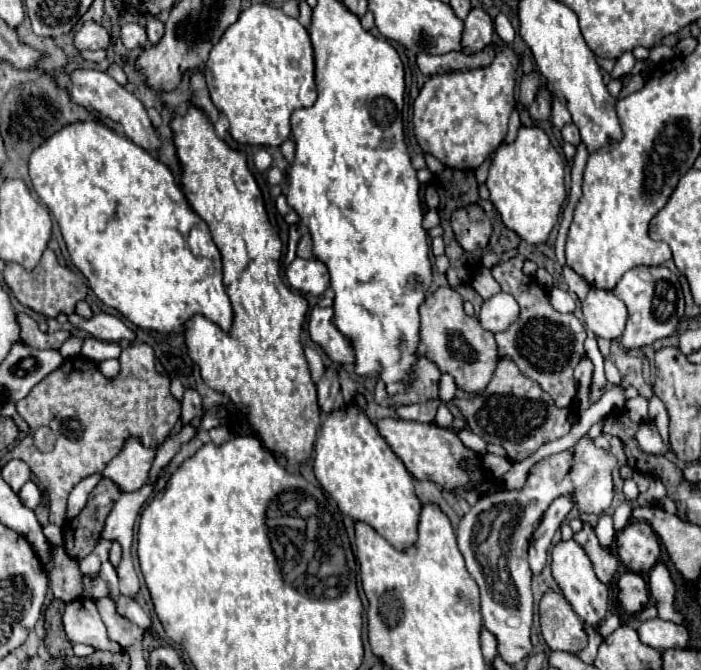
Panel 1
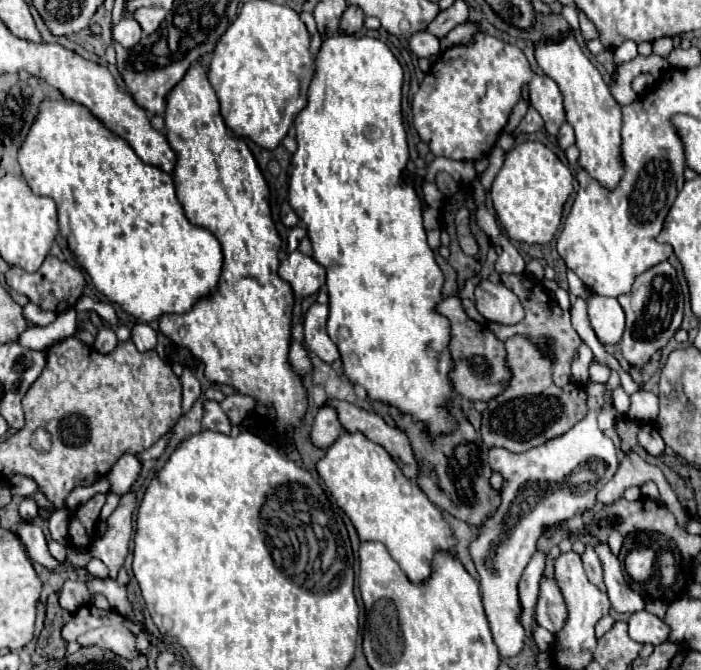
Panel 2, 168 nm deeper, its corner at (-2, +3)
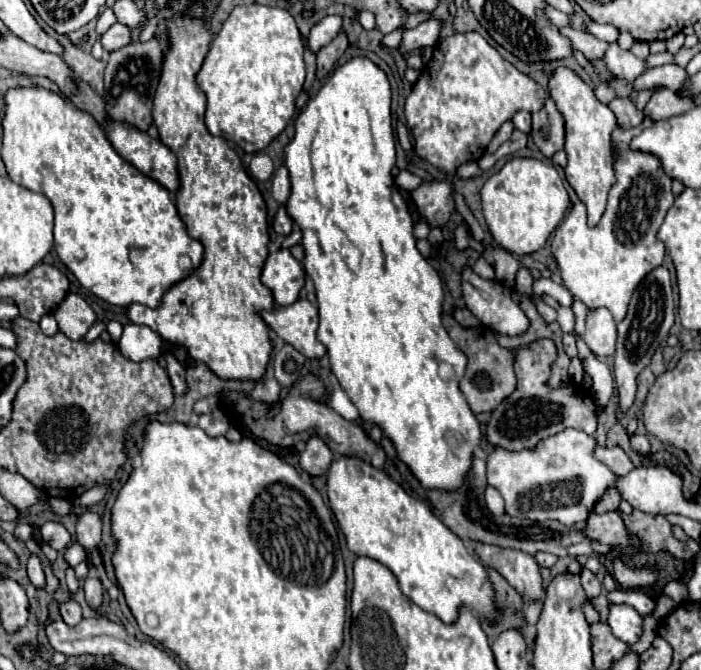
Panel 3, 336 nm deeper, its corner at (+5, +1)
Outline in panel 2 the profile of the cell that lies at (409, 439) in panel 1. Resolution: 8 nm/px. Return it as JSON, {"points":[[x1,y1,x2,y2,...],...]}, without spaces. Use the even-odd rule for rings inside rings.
{"points":[[328,400,328,404,336,408,338,418,348,432,356,432,356,430,364,432,372,442,384,446,386,452,400,466,400,470,406,474,406,478,416,480,420,476,420,466,416,462,408,434,404,430,388,426,382,416,374,412,366,412,354,404,340,400]]}

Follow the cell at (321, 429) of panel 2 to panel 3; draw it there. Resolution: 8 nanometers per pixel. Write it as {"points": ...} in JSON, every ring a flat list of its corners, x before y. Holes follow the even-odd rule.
{"points":[[313,436,303,454,301,454,301,468,309,474,309,476,325,476,329,466,333,462,333,454,331,450,323,444,323,440,319,440,317,436]]}

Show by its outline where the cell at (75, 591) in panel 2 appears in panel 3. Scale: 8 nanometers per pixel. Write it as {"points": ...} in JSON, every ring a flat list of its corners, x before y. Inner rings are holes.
{"points":[[69,600,69,602,61,604,61,616,63,616,63,620,65,620,67,626,77,626,83,620,81,606,75,600]]}

